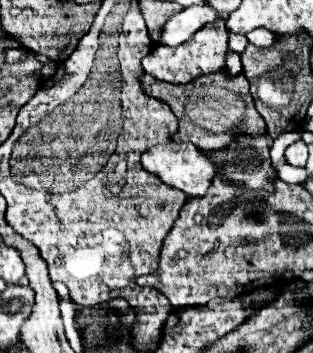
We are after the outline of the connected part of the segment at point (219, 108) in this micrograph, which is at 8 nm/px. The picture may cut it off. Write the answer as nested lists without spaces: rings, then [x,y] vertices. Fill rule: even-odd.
[[[223,68],[219,72],[206,75],[206,77],[214,77],[218,86],[232,89],[237,94],[233,94],[227,88],[217,88],[215,84],[193,84],[191,82],[187,86],[175,86],[175,84],[159,82],[153,76],[149,76],[149,82],[147,82],[145,80],[147,74],[143,74],[139,80],[143,84],[143,90],[149,96],[155,96],[157,100],[163,100],[171,108],[171,112],[177,116],[179,130],[175,132],[175,136],[171,136],[175,142],[193,142],[201,150],[215,150],[215,148],[221,148],[221,146],[229,144],[239,134],[251,134],[251,136],[265,134],[265,122],[259,116],[259,112],[255,110],[255,104],[249,92],[249,81],[243,73],[235,78],[225,73],[225,68]],[[189,104],[191,104],[191,114],[185,112],[185,108],[189,108]]]

